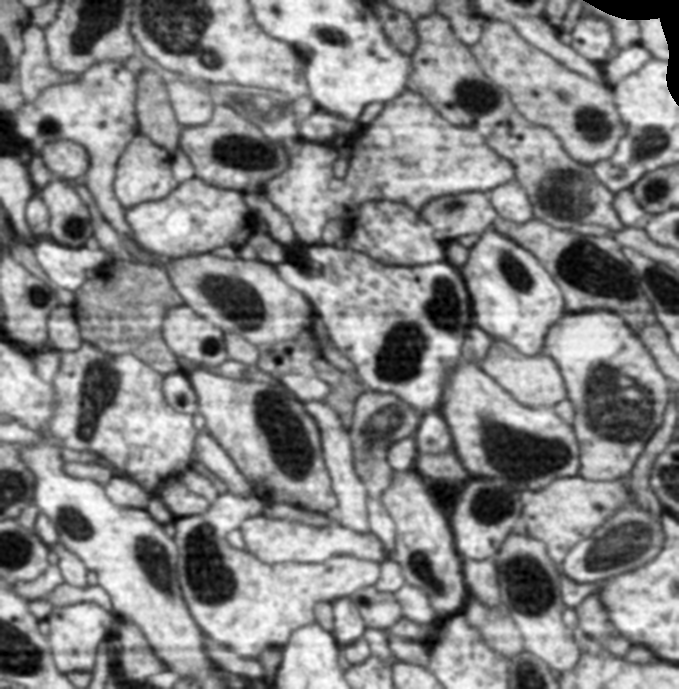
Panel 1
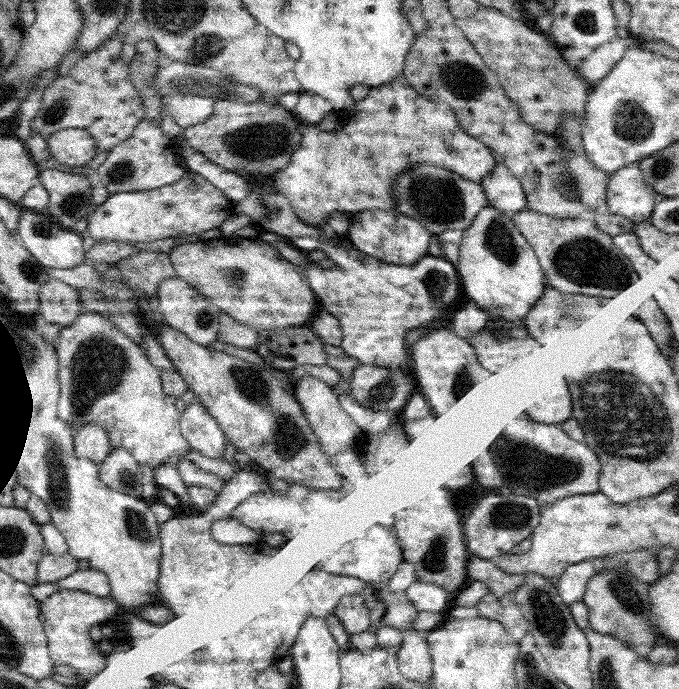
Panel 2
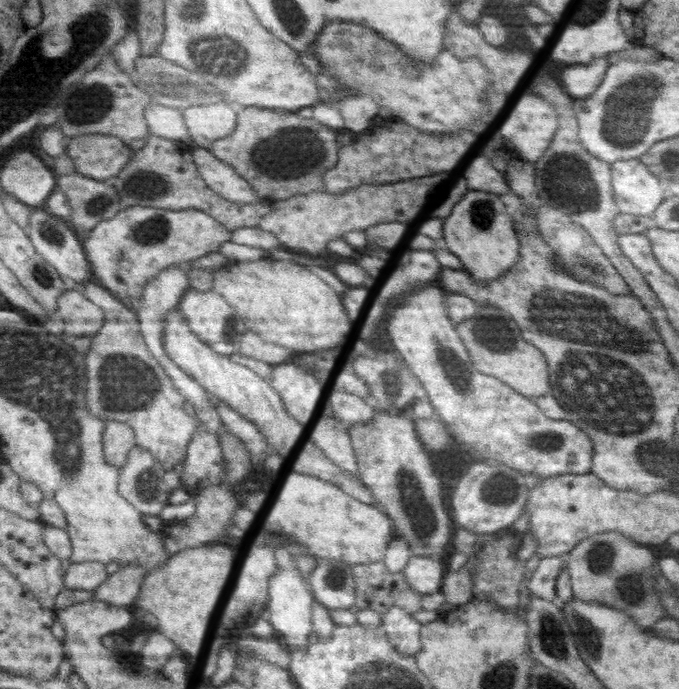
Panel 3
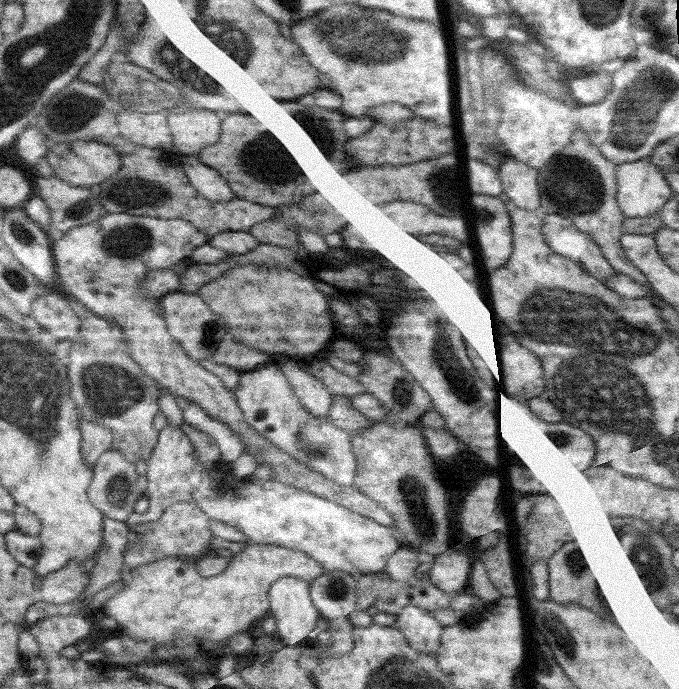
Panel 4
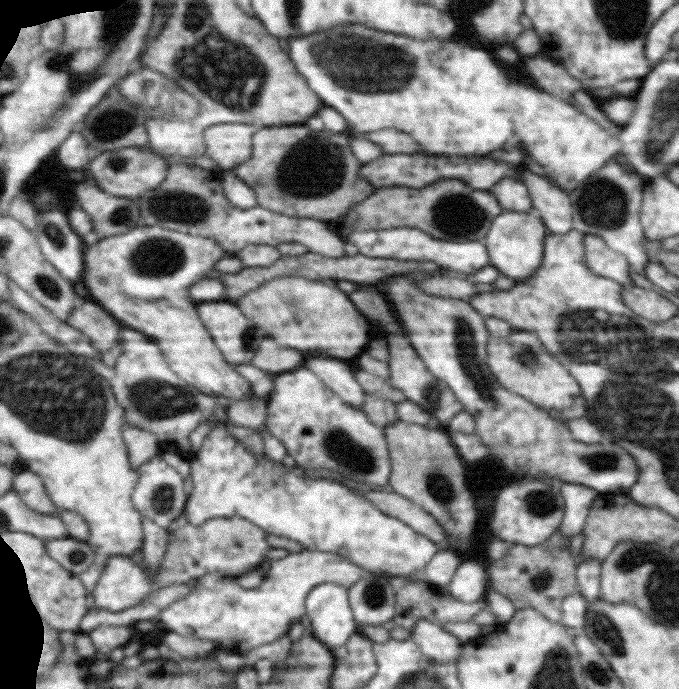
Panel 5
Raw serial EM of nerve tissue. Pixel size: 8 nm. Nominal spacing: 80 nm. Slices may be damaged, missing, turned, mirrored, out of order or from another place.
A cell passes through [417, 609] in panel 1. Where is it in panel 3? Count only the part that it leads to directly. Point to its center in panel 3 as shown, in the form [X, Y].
[424, 575]

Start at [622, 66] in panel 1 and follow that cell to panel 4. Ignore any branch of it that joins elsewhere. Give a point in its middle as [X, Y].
[589, 90]

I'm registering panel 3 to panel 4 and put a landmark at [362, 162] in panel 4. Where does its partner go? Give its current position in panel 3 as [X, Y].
[357, 174]

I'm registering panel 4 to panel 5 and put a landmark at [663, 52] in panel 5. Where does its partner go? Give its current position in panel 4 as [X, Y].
[641, 33]

